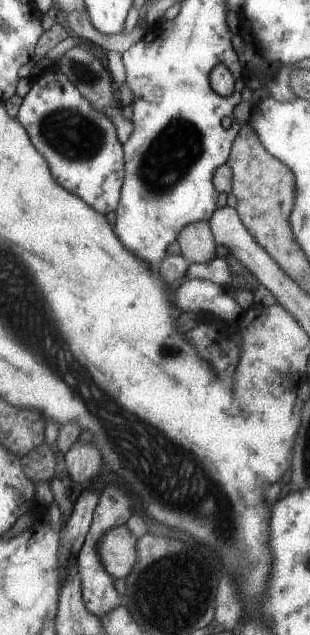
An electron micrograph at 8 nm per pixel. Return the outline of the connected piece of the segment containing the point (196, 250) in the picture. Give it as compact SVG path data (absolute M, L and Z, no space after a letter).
M197 221L186 226L178 235L181 254L189 265L206 263L216 258L216 241L209 222Z

